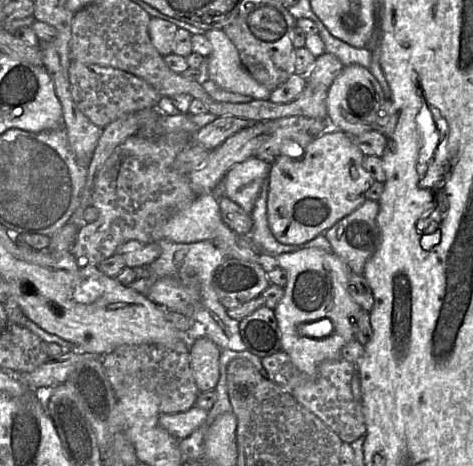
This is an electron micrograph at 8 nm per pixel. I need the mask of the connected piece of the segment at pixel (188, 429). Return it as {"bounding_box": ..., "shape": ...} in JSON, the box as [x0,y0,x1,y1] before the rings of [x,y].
{"bounding_box":[159,405,208,440],"shape":[[[195,405],[186,412],[161,414],[159,425],[176,439],[183,440],[205,422],[208,413]]]}

